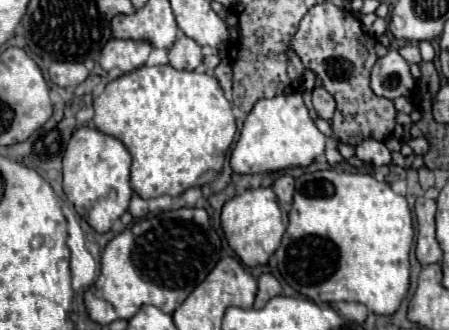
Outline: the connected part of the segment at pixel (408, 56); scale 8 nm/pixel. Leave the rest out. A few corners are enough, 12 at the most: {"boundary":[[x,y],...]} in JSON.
{"boundary":[[406,43],[398,49],[408,63],[420,63],[420,49],[416,43]]}

